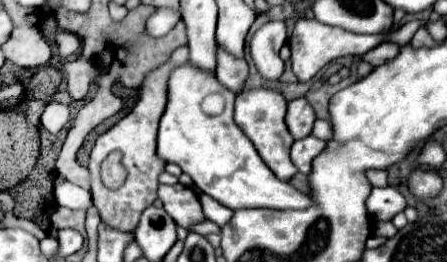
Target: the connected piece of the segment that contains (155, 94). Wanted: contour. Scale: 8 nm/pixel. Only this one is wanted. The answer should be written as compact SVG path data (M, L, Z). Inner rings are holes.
M178 47L170 61L158 69L154 69L144 85L142 85L142 93L140 99L136 103L136 107L124 117L120 119L110 131L106 131L104 135L100 135L90 151L90 159L88 159L88 169L90 169L90 193L92 193L92 201L94 207L100 213L102 223L106 223L112 229L118 231L134 231L140 215L146 207L150 207L156 201L156 173L160 175L164 171L164 161L158 159L156 161L156 133L158 133L158 121L164 113L166 107L166 83L168 83L168 75L174 67L182 65L188 61L188 47ZM112 151L122 151L122 165L128 171L126 183L120 189L106 189L102 179L100 179L100 163L106 159L108 153Z

